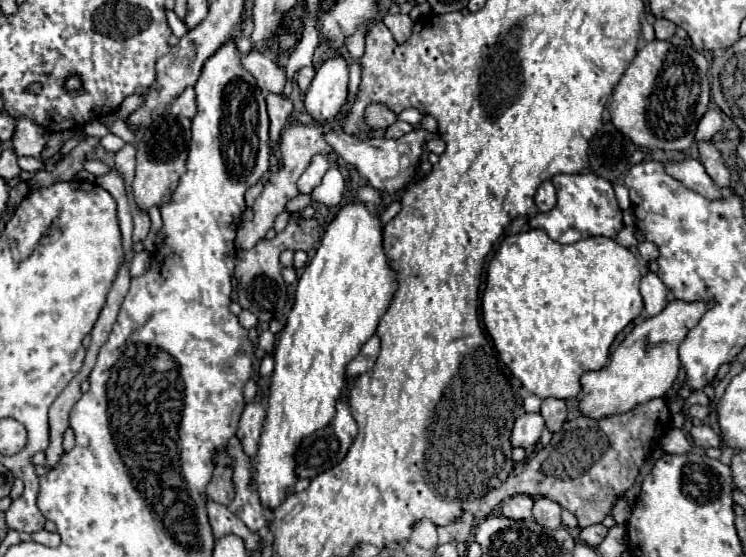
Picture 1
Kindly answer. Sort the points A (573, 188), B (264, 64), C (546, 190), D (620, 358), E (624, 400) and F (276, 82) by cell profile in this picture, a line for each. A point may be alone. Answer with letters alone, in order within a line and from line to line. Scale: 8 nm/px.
A
B F
C
D E

